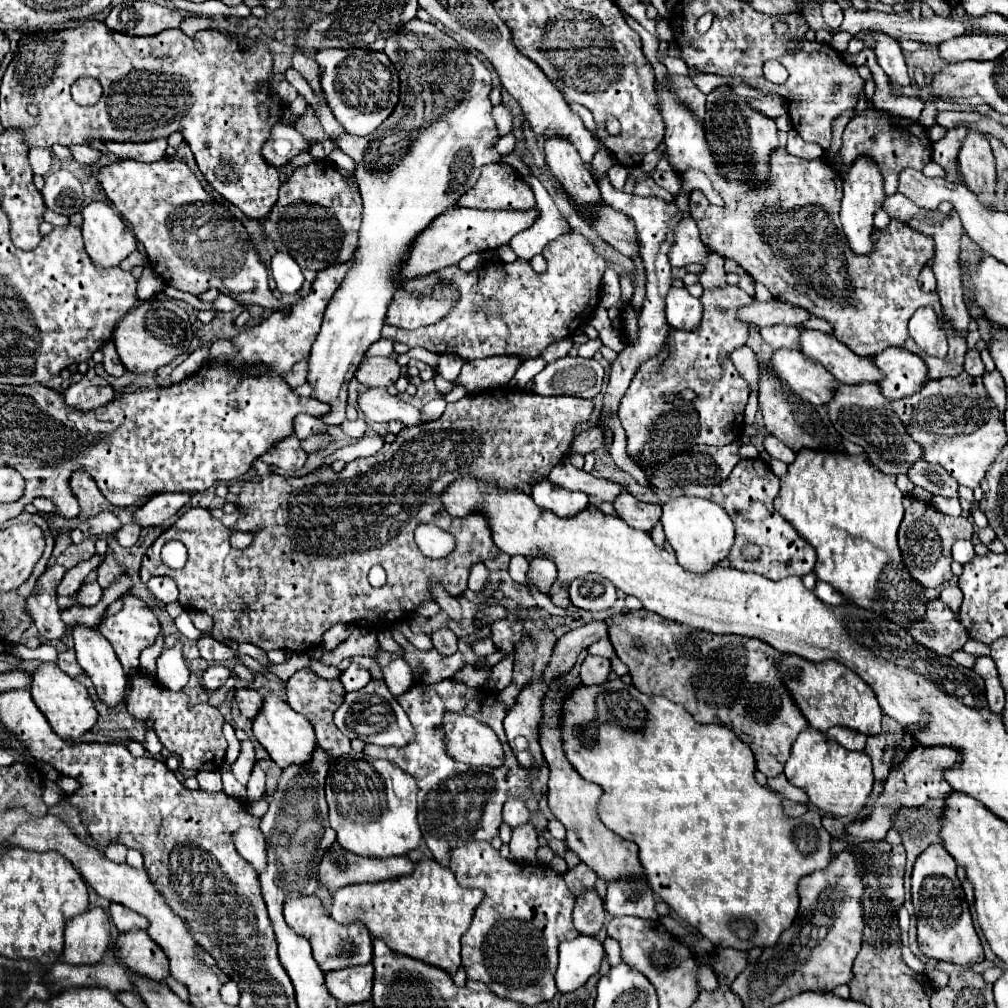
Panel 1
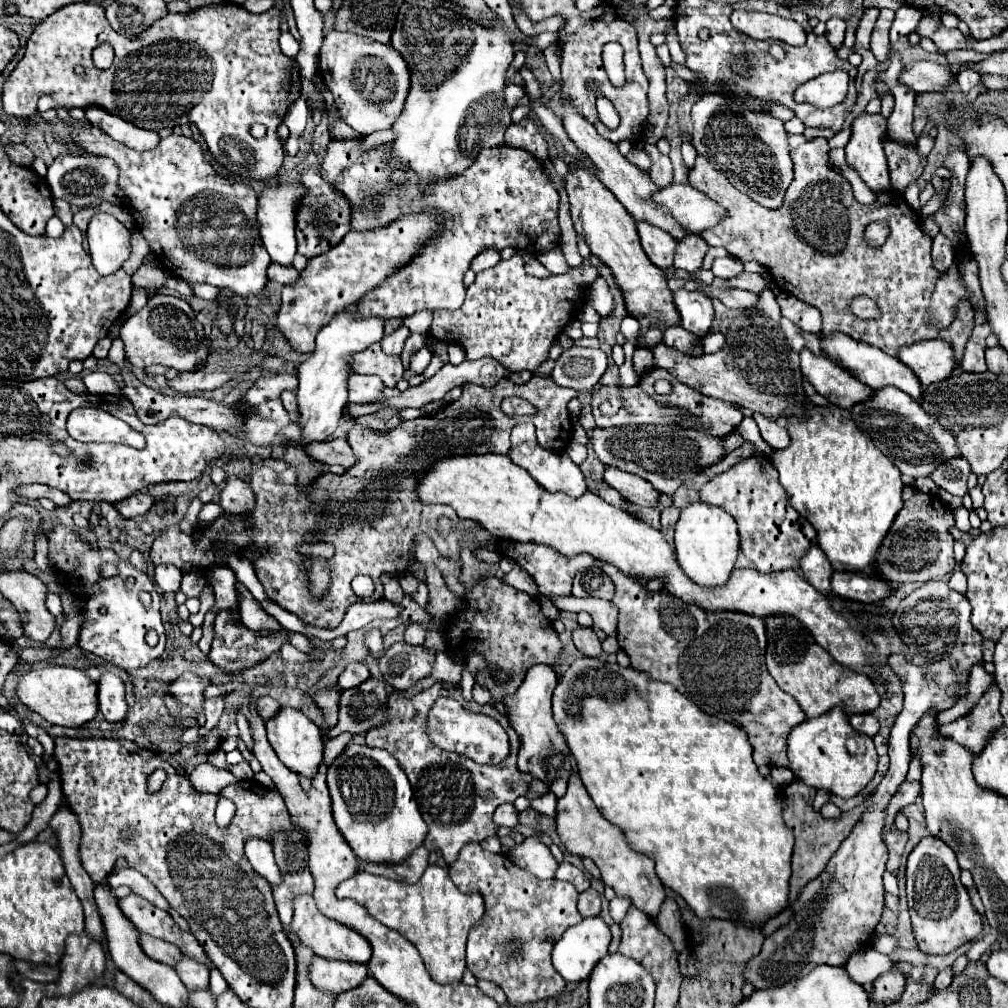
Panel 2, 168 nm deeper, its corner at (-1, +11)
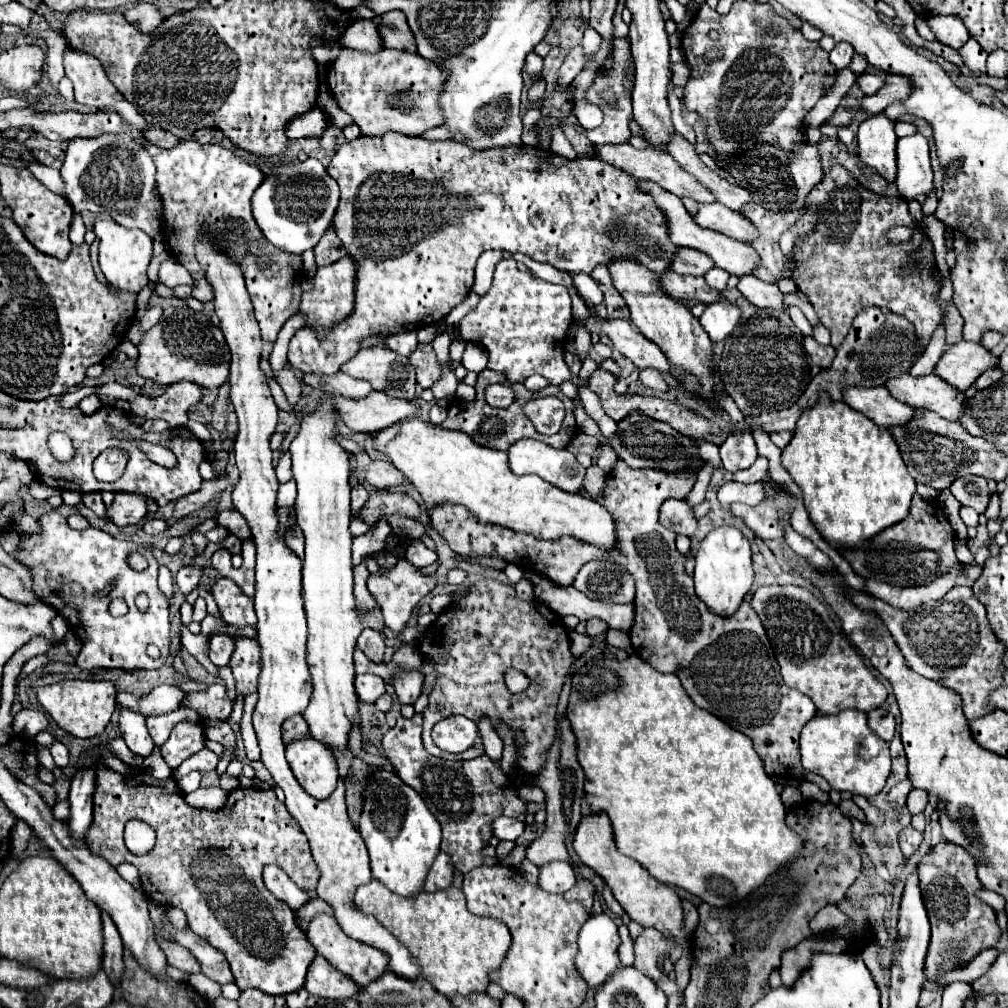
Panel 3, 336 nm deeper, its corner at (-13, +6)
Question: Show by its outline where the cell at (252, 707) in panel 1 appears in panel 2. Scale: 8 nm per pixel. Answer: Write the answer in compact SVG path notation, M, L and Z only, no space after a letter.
M262 695L256 699L256 711L262 719L270 719L280 709L280 703L268 695Z

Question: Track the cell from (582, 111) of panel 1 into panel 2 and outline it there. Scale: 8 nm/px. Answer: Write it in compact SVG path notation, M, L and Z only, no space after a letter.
M550 47L550 49L546 49L546 51L544 51L544 59L547 63L547 67L551 76L554 77L554 79L558 77L558 81L560 81L560 87L564 87L564 81L562 81L560 68L561 59L558 59L558 49L556 49L556 47Z

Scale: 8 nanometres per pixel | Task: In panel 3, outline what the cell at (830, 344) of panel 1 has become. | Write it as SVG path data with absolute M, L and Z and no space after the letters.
M902 374L896 380L888 382L886 388L894 398L910 404L912 408L932 410L950 422L958 422L966 406L966 394L946 384L936 374L922 378Z

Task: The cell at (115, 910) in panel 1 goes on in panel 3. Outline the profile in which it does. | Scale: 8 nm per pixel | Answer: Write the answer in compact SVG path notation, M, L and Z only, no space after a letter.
M154 902L150 904L150 916L152 916L152 920L154 920L156 934L166 936L166 938L172 938L174 942L178 942L178 944L182 944L184 948L188 948L188 950L196 956L196 960L198 960L200 966L202 966L202 972L204 972L208 978L212 978L212 980L218 982L218 984L234 982L230 964L226 962L226 956L224 956L220 950L212 948L206 940L202 940L200 936L196 936L190 928L186 928L186 930L178 930L178 928L174 928L174 926L162 928L160 920L162 920L162 916L164 916L164 906L160 906L160 904L154 904Z

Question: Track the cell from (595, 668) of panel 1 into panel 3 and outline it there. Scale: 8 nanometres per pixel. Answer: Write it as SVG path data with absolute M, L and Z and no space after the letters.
M590 618L588 622L586 622L586 630L588 630L588 636L600 636L600 634L604 634L606 630L608 630L608 624L604 622L604 620L598 620L598 618Z

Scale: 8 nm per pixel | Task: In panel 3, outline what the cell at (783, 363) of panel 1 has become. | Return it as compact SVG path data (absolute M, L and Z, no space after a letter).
M884 386L844 390L844 402L878 426L904 426L916 416L912 406L896 400Z

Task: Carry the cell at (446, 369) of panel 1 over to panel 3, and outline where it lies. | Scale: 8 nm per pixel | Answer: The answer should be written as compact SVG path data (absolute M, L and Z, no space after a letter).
M468 342L466 344L466 350L464 350L464 356L462 356L462 366L470 372L476 372L480 374L488 364L488 354L482 346L474 344L474 342Z

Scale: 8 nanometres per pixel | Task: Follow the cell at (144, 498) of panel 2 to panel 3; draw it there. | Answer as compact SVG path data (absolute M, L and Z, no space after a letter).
M116 492L116 498L112 506L106 510L106 518L116 526L128 526L138 524L148 514L146 498L140 494L128 494L128 492Z

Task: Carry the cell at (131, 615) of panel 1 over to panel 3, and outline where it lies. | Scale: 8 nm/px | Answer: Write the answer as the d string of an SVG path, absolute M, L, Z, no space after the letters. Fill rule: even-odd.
M48 512L44 516L38 518L40 524L40 532L38 534L22 534L20 536L20 546L18 550L12 554L14 560L18 560L22 566L26 566L32 574L32 582L34 582L34 594L44 600L48 606L52 606L68 624L70 630L80 638L82 642L82 650L76 658L76 664L82 670L96 670L96 668L120 668L120 670L156 670L160 668L166 658L170 656L170 608L168 608L168 600L166 596L160 592L156 578L158 578L158 562L152 554L152 550L148 546L136 544L132 540L120 540L114 538L98 528L84 528L84 530L74 530L68 526L66 518L58 512ZM138 550L140 554L144 554L150 562L150 566L144 572L134 572L128 564L126 564L126 556L128 552ZM116 582L112 592L106 598L98 598L98 590L102 590L106 584ZM138 594L148 594L150 598L150 608L146 614L138 612L134 606L134 598ZM114 598L122 598L128 604L128 614L122 618L114 618L108 612L108 606ZM148 644L156 644L160 648L160 658L154 660L146 654L146 646Z

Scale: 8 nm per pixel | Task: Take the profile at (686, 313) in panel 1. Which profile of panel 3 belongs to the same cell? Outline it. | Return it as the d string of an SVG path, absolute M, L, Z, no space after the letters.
M718 300L706 306L704 314L700 316L700 324L704 326L712 342L720 342L736 328L740 318L742 318L742 312L736 304L728 300Z

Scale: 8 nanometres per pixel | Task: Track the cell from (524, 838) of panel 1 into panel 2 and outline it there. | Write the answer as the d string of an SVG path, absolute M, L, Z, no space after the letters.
M526 837L522 843L514 845L514 849L508 851L510 859L518 863L518 867L532 871L538 879L552 879L556 873L556 859L552 857L550 849L540 843L538 837Z

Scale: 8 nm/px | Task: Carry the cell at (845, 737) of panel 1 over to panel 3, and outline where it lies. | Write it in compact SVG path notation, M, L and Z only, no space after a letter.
M884 708L872 710L872 712L868 714L868 724L870 724L870 730L876 732L882 740L886 740L886 742L892 740L896 722L894 722L894 716L892 716L888 710L884 710Z

